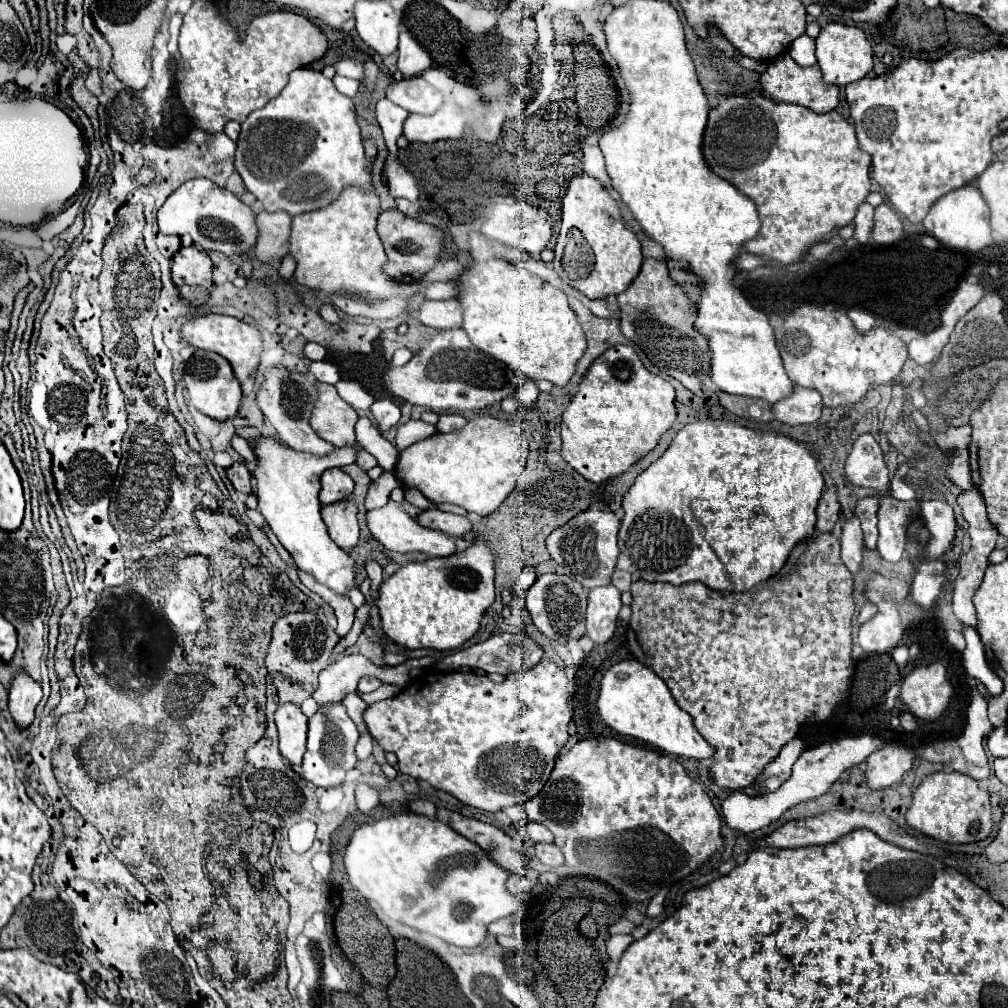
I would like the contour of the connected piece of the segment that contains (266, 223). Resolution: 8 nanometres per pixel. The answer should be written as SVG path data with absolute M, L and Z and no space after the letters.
M259 212L257 214L257 258L263 262L273 262L275 258L283 258L289 252L289 234L291 220L287 212Z

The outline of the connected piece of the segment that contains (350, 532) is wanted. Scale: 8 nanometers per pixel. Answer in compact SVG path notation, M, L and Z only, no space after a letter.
M347 498L337 504L323 506L321 514L325 518L325 524L327 524L327 530L329 530L329 536L333 538L333 542L345 552L353 550L359 542L359 524L357 524L355 502L351 502Z

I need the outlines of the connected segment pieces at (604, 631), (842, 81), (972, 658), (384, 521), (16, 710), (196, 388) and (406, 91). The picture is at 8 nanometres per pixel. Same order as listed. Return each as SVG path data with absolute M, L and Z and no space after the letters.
M609 584L601 588L593 588L589 592L587 604L587 634L593 642L607 642L617 626L617 614L621 610L621 592Z
M829 22L817 36L817 64L823 70L823 80L835 86L847 86L863 78L873 68L873 48L859 26Z
M964 625L962 632L965 640L967 640L967 648L963 650L963 666L965 666L967 674L977 678L977 680L981 680L993 696L1001 694L1003 692L1003 682L989 668L989 662L985 658L985 650L983 650L983 642L981 642L977 630L971 626Z
M389 500L389 504L385 508L367 512L367 526L371 530L371 534L375 536L375 540L379 540L387 550L393 552L423 552L427 556L451 556L455 554L455 542L451 536L439 532L439 530L431 530L425 528L421 524L417 524L403 508L401 504Z
M19 668L9 688L9 712L19 728L27 728L33 722L33 712L41 696L41 684Z
M195 350L193 358L187 364L183 382L191 406L195 406L201 414L213 420L229 420L237 414L241 402L241 386L237 384L237 378L233 376L233 370L229 368L229 362L223 356L217 356L207 350Z
M421 76L415 78L405 78L397 84L391 84L387 88L387 98L407 112L417 112L417 114L433 114L441 106L441 96L439 92L427 84Z

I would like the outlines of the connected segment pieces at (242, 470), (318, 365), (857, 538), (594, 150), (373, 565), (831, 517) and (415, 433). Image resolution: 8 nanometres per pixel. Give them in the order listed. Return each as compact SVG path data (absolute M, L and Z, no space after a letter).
M235 462L231 468L227 468L227 478L231 480L231 484L235 486L237 492L241 492L241 494L245 494L245 496L253 494L251 474L249 474L249 470L247 470L245 464L237 464L237 462Z
M327 360L311 362L311 364L309 364L309 372L315 374L315 378L317 378L319 382L327 382L327 384L337 384L341 379L338 366L327 362Z
M853 516L843 524L841 536L841 560L851 572L861 568L861 552L863 552L863 530L859 526L859 518Z
M583 146L583 170L589 174L597 174L597 180L601 180L601 184L605 184L605 188L611 188L609 176L605 172L603 154L597 146Z
M373 560L366 562L365 569L368 578L371 580L371 589L373 591L378 591L379 586L383 582L383 569L382 567Z
M825 488L819 506L817 506L817 524L815 524L815 532L823 534L823 532L831 532L835 522L839 520L839 500L837 500L837 492L835 488Z
M409 420L407 424L399 426L397 438L395 438L395 448L401 452L401 450L409 448L411 444L415 444L415 442L419 442L431 434L435 434L435 426L425 424L421 420Z

